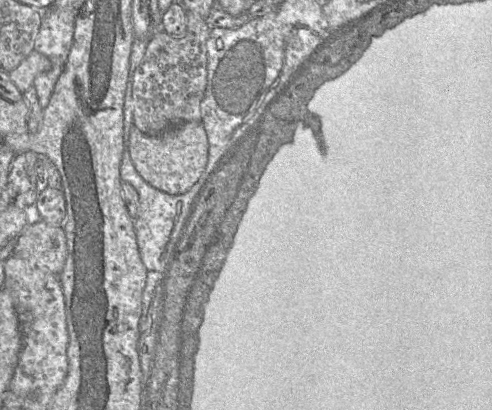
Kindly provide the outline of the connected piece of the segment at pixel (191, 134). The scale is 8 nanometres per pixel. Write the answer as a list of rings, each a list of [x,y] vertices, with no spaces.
[[[201,121],[179,124],[167,129],[162,135],[154,136],[146,135],[132,125],[129,135],[129,153],[136,171],[145,182],[162,192],[179,195],[187,192],[202,176],[208,160],[208,140]]]

